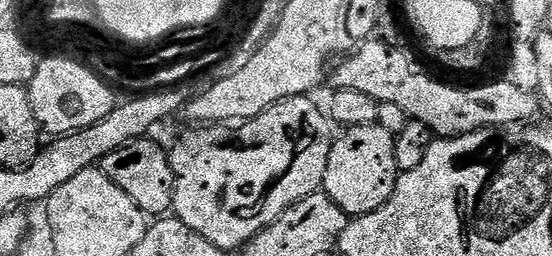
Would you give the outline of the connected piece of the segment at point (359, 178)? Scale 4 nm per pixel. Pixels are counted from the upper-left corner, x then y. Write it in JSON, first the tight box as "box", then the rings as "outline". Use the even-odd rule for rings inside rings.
{"box":[322,123,400,218],"outline":[[[378,123],[343,129],[332,141],[322,191],[330,198],[334,198],[334,202],[338,202],[338,206],[342,206],[342,210],[350,218],[365,216],[378,210],[388,201],[390,194],[394,194],[396,177],[400,175],[398,162],[394,158],[395,145],[395,136],[390,134],[390,130],[382,130],[382,126]]]}

